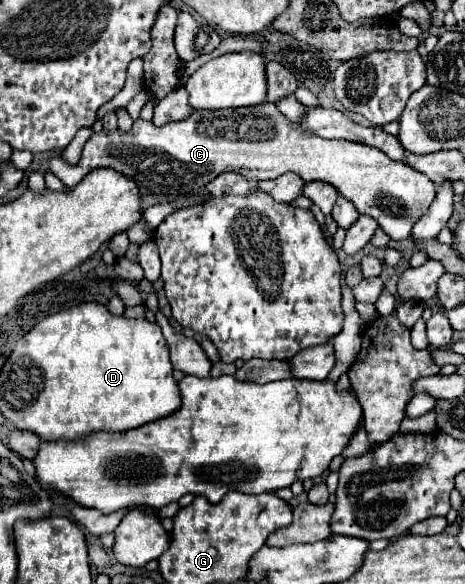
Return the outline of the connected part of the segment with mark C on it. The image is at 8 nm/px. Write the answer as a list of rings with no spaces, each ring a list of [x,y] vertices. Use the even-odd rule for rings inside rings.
[[[272,102],[246,108],[196,110],[190,118],[168,122],[162,128],[146,120],[136,120],[130,132],[100,130],[86,142],[78,166],[70,166],[62,158],[52,158],[50,166],[52,174],[56,174],[68,188],[76,186],[94,168],[112,166],[148,188],[152,194],[162,196],[198,194],[222,172],[244,174],[250,182],[294,172],[304,178],[304,182],[320,180],[334,186],[340,196],[354,202],[360,214],[376,218],[380,228],[392,240],[410,238],[412,226],[428,212],[436,196],[432,180],[426,174],[412,170],[406,162],[390,160],[372,146],[348,140],[324,140],[306,134],[298,124],[280,114]]]

